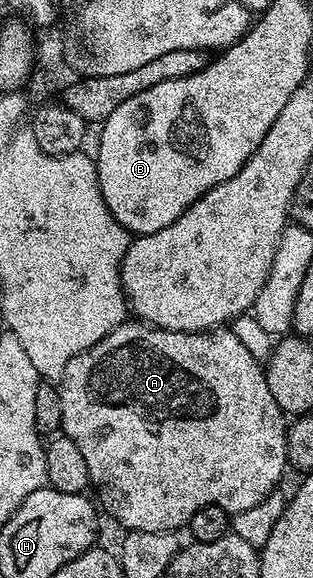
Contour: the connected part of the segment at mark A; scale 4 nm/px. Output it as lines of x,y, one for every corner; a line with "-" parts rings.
125,321
116,326
109,335
102,337
98,345
70,357
64,375
58,381
61,395
63,438
74,441
86,461
86,469
91,486
100,494
98,503
104,507
128,531
175,532
176,527
183,528
206,505
218,505
229,513
254,509
267,495
273,494
288,467
286,457
286,433
289,420
284,411
270,394
270,385
266,385
264,367
261,360
254,357
231,329
213,329
211,331
171,331
154,327
143,321

